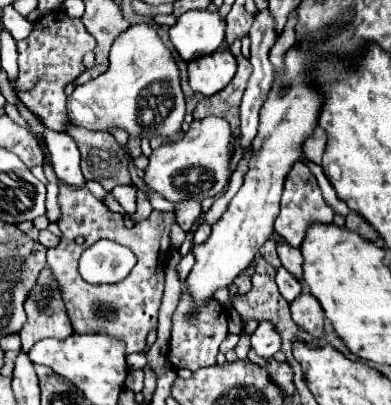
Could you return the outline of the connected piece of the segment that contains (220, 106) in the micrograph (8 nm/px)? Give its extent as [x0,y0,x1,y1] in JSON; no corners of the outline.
[193,41,251,139]

